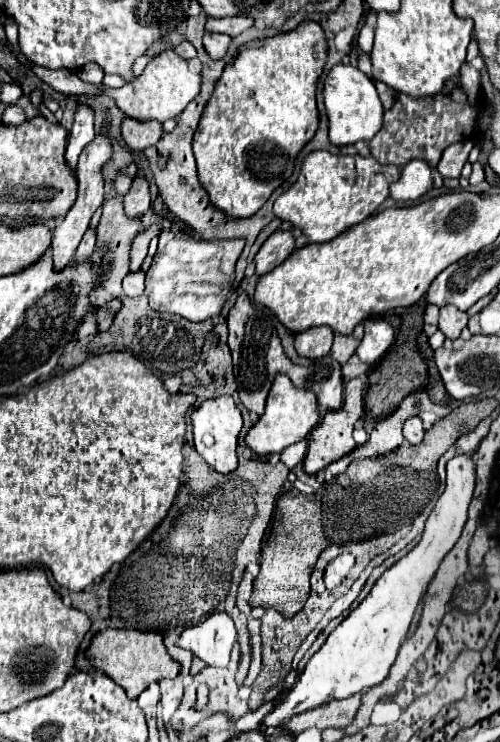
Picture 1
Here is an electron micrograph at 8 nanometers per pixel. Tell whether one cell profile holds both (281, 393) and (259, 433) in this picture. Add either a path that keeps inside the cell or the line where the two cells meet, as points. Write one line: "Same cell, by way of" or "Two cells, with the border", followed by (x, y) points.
Same cell, by way of (286, 417)

